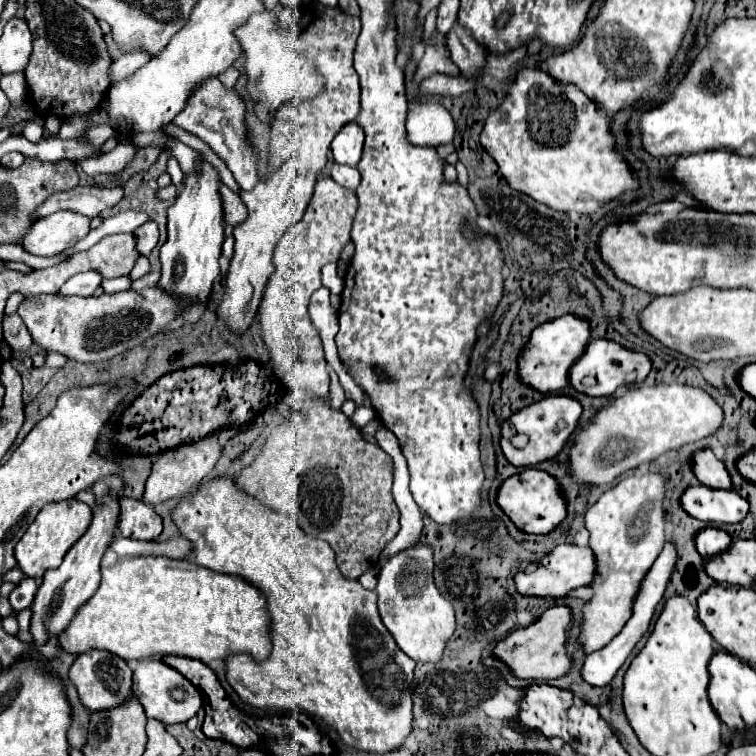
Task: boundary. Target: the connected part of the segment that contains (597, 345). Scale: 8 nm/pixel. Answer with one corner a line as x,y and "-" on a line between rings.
593,339
581,359
571,367
569,371
569,381
571,385
585,395
593,397
611,397
619,387
639,383
651,373
651,359
645,353
637,353
631,349
625,349
623,345
615,343
613,339

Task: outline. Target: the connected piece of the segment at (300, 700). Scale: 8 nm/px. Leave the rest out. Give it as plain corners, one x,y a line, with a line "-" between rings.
211,479
207,483
201,483
199,491
191,497
185,497
179,507
173,511
173,521
179,527
181,535
187,537
193,543
193,553
187,557
187,561
209,567
217,573
229,573
229,575
239,575
243,579
247,579
249,583
253,583
255,587
259,587
263,591
263,595
267,597
267,609
271,615
271,637
273,637
273,651
269,655
267,661
257,663
253,661
249,655
231,655
227,657
227,671
243,671
243,703
249,703
251,707
265,712
290,712
295,709
305,711
313,717
317,717
319,721
325,721
327,727
335,729
339,739
349,745
349,747
357,747
359,751
367,751
367,753
375,753
375,755
383,755
389,751
399,749
405,739
411,735
413,731
413,699
411,699
411,683
413,683
413,671
415,671
415,661
411,657
407,657
395,643
395,639
391,637
391,633
387,631
387,627
383,625
383,621
379,619
379,611
377,611
377,595
375,591
367,591
361,587
359,581
349,581
341,575
341,571
335,565
335,553
331,551
327,541
319,541
313,537
307,537
299,525
285,517
283,513
275,513
267,507
263,507
259,501
243,495
243,491
231,481
231,479

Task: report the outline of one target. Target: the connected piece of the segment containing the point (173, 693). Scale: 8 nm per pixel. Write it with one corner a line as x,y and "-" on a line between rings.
159,659
143,661
133,671
133,691
135,691
135,697
143,703
145,715
159,719
165,725
185,723
191,717
195,717
199,713
199,709
203,707
203,697
197,691
197,687
189,679
185,679
179,671
175,671
173,667
165,665

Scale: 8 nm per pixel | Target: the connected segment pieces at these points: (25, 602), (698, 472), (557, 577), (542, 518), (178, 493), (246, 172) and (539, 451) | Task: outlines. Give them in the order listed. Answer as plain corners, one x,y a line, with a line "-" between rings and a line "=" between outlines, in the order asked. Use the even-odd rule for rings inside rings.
25,577
21,583
15,585
15,589
13,589
11,595
9,595
9,601
11,601
15,613
21,611
21,609
31,607
33,597
35,597
35,591
37,591
37,583
35,583
35,579
31,579
31,577
=
709,449
693,455
693,471
695,471
695,477
707,487
713,487
713,489
733,487
729,471
723,467
723,461
719,461
=
559,545
551,551
551,555
547,555
545,559
541,559
539,563
521,563
519,571
515,575
515,583
519,593
523,595
535,595
535,597
563,597
583,585
591,585
595,579
595,571
597,571
597,561
595,555
589,547
579,547
579,545
=
525,469
509,477
499,489
497,503
521,531
537,533
537,535
547,535
555,527
559,527
567,517
567,507
569,507
567,497
563,495
563,489
559,487
557,479
539,469
=
209,435
207,439
201,439
201,441
195,441
189,445
181,445
181,447
167,451
157,463
153,463
153,471
147,479
143,501
151,503
151,505
159,505
167,499
175,499
175,497
183,497
187,493
191,493
193,489
199,487
203,477
207,477
213,471
217,459
221,455
221,449
223,447
219,445
217,435
=
211,77
211,79
205,79
191,93
191,97
187,99
187,107
173,119
173,123
201,137
227,163
239,187
243,191
251,191
261,179
261,173
259,173
261,157
259,157
259,151
249,141
249,127
247,127
245,115
247,111
245,111
243,97
237,95
235,89
223,87
219,77
=
549,395
517,413
513,413
503,425
501,425
501,449
505,453
505,457
509,459
509,463
513,463
515,467
531,467
537,465
541,461
553,459
557,457
569,443
571,435
575,433
575,429
579,427
579,417
583,413
583,407
577,399
567,397
567,395
-
517,433
527,435
527,445
525,447
515,447
513,445
513,437

